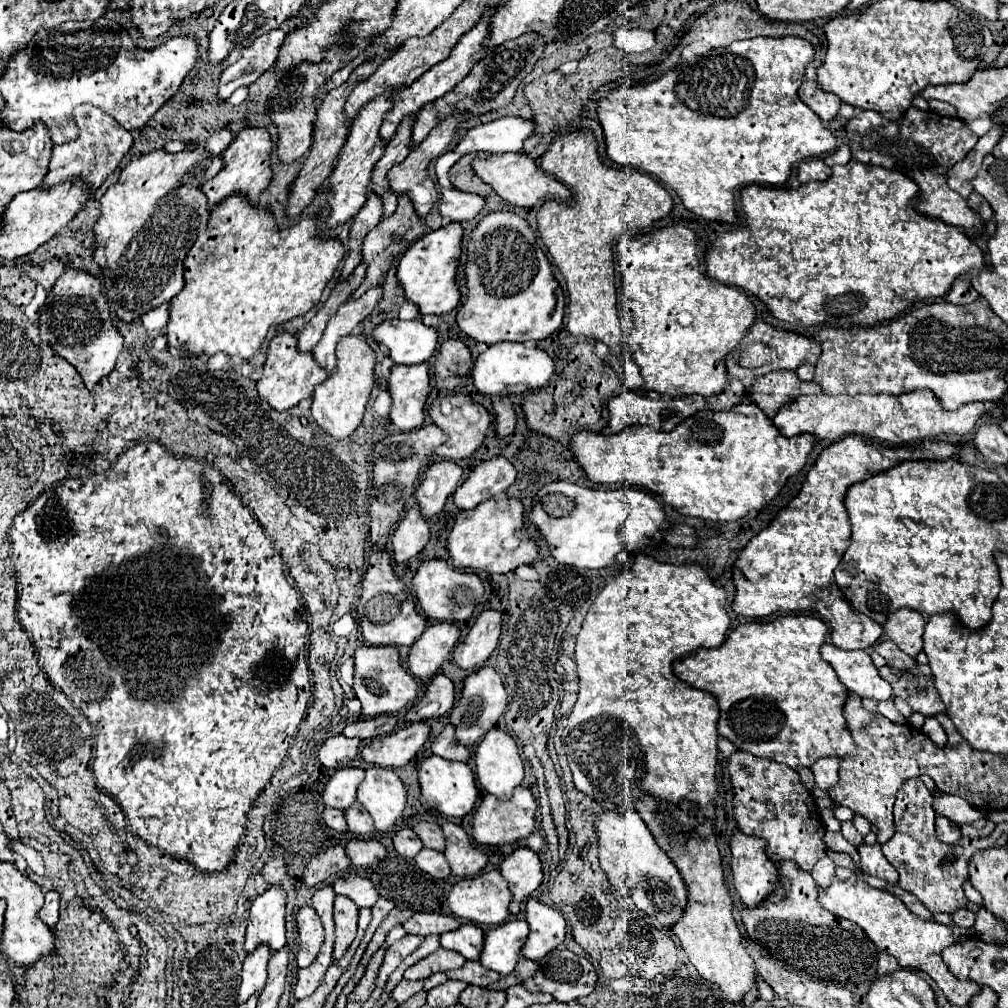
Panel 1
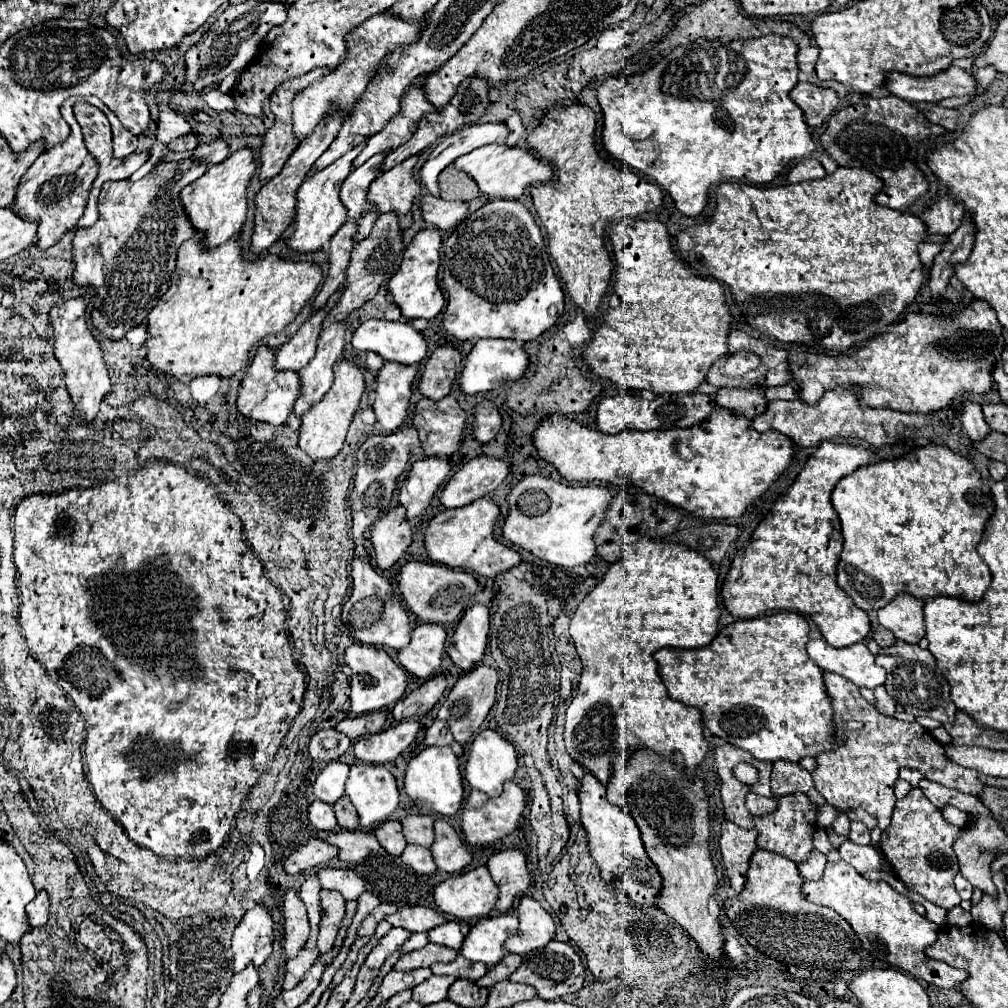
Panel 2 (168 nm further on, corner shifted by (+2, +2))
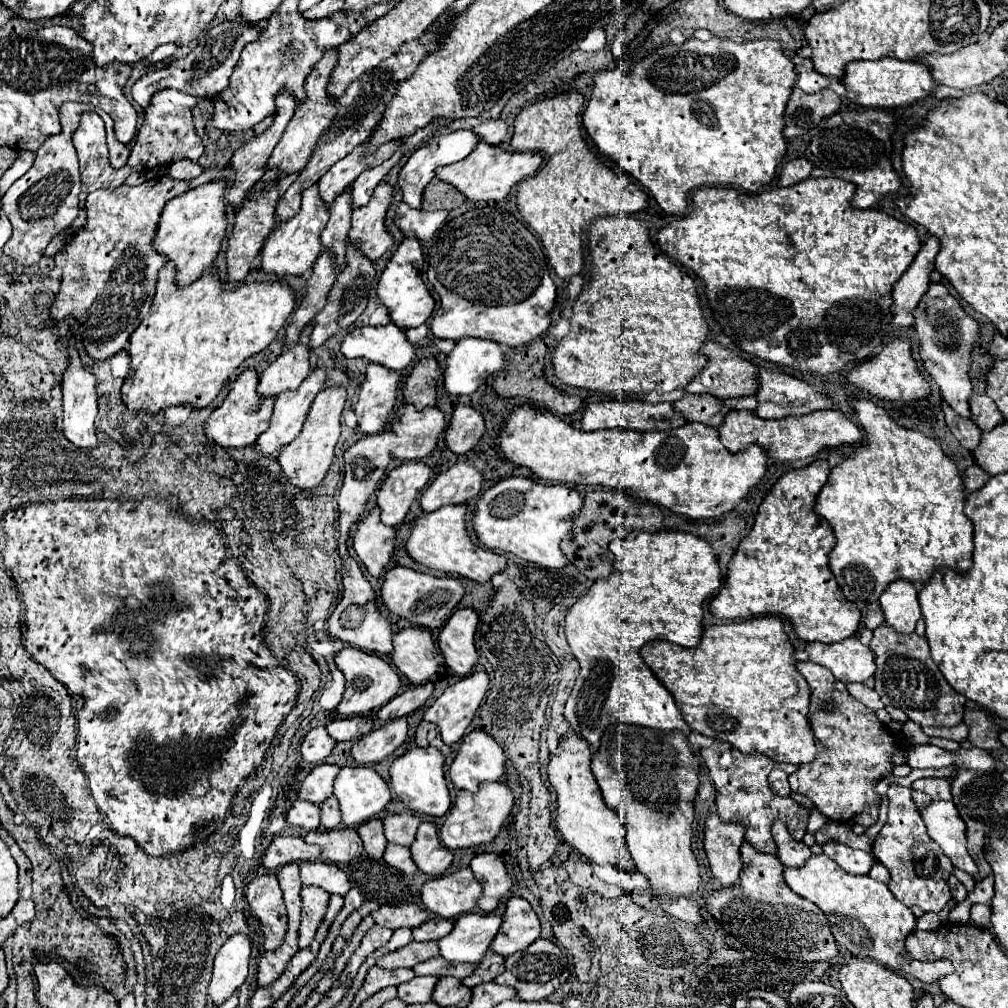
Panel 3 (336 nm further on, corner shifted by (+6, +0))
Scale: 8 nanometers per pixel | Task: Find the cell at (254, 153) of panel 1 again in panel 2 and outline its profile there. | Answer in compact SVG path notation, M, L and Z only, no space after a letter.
M249 146L239 148L229 158L207 168L207 172L183 188L181 200L195 224L195 230L205 230L205 244L219 246L237 234L247 218L247 186L255 174L253 150Z

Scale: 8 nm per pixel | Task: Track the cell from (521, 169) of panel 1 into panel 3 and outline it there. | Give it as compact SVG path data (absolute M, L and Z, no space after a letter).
M479 142L467 158L435 170L435 176L439 180L455 186L465 198L469 198L473 202L499 202L523 178L529 178L531 174L535 174L537 168L541 166L541 162L543 162L543 158L537 152L507 152L507 150L501 150L499 146Z

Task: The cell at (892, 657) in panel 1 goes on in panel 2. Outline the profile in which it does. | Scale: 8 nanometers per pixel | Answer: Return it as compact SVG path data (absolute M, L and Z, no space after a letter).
M877 626L875 628L873 640L879 644L879 648L889 648L889 646L895 644L895 636L887 628L883 628L883 626Z

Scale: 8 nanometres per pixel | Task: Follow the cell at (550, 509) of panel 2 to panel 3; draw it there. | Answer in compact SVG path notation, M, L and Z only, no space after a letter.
M521 476L505 478L479 496L473 514L473 530L477 540L489 550L511 552L527 562L557 570L569 564L559 542L563 540L563 534L571 530L571 518L579 512L581 504L581 494L569 486L545 486Z

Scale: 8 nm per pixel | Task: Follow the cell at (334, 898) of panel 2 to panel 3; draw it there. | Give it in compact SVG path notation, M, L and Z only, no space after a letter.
M303 886L301 890L301 926L299 926L299 948L307 948L311 940L315 938L315 932L325 916L329 894L325 890L319 890L317 886Z

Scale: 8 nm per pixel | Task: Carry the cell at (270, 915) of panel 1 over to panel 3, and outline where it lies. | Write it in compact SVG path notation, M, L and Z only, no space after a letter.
M243 934L231 936L217 952L213 962L213 976L207 988L207 1002L219 1006L225 1002L247 978L251 958L251 940Z

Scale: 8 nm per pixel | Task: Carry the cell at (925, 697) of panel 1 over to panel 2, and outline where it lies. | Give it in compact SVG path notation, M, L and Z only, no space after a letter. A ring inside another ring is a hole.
M899 640L893 648L881 650L875 660L879 666L887 670L885 690L889 692L889 696L895 698L897 704L905 708L905 712L913 714L915 718L927 716L927 718L939 720L941 724L947 724L955 718L957 708L951 704L951 698L949 698L951 688L945 676L939 672L935 658L931 656L929 650L921 650L917 644L903 644ZM885 652L891 652L891 654L885 654Z

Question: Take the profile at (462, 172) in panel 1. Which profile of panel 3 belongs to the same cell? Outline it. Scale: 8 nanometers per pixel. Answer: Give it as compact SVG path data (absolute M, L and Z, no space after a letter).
M433 178L427 184L427 190L423 192L423 204L421 210L453 210L459 208L465 202L463 194L459 194L455 188L447 186L445 182L439 182Z

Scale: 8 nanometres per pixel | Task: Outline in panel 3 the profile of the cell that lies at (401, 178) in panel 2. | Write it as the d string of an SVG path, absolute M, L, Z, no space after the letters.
M379 184L369 204L355 208L351 216L349 242L355 244L359 252L367 256L371 262L379 260L393 246L393 238L383 224L391 198L393 198L393 188L389 184Z

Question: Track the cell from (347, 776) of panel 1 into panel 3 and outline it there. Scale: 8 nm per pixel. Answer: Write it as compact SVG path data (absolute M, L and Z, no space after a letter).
M335 764L315 766L303 780L303 784L299 788L299 798L313 802L313 804L321 804L325 798L329 798L333 794L333 780L335 780L337 772L339 772L339 768Z

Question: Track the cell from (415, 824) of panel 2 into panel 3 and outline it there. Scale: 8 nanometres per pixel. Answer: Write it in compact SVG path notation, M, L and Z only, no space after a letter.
M403 812L403 814L393 814L383 818L383 832L387 842L391 844L401 844L401 846L411 846L415 840L415 830L419 828L421 818L413 812Z

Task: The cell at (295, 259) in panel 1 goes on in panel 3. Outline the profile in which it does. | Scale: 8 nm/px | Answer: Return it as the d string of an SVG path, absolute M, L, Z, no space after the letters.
M165 264L159 270L157 290L151 304L149 316L135 328L129 338L129 374L121 388L121 402L127 410L139 414L157 414L169 406L191 406L201 410L209 406L221 392L227 378L253 354L265 350L277 336L279 328L285 324L295 306L295 292L281 282L267 284L243 284L233 290L223 290L215 270L205 270L205 274L185 288L175 286L175 266Z

